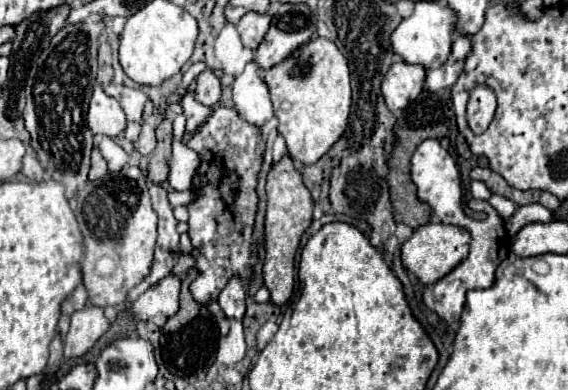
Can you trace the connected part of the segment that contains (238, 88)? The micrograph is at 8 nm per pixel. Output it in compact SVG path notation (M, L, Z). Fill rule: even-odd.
M249 61L245 71L235 77L233 83L233 103L243 119L263 127L275 113L271 105L271 95L265 79L261 77L261 67L257 61Z

